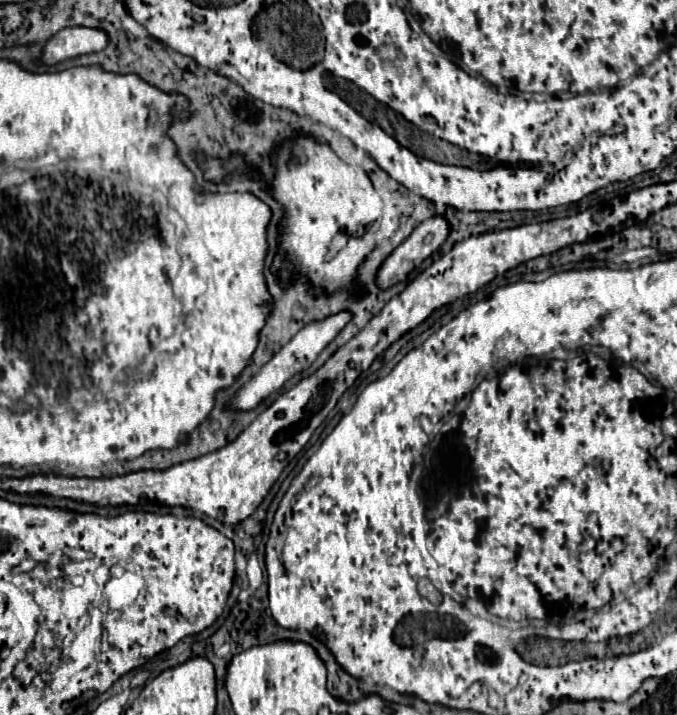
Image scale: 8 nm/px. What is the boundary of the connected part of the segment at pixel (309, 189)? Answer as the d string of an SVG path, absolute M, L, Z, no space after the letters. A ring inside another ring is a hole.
M305 136L295 138L293 144L281 146L275 160L277 160L277 166L275 166L277 172L275 172L271 190L273 190L273 196L285 206L287 222L285 222L285 234L281 236L281 252L275 256L271 270L281 270L281 268L291 266L293 270L307 274L315 286L323 286L327 292L333 292L337 288L351 288L355 270L367 254L367 244L349 244L347 242L347 246L341 248L333 258L327 258L327 248L339 230L347 230L351 240L355 240L355 238L363 236L363 228L367 224L371 224L373 220L377 220L381 216L381 198L373 190L369 176L361 168L347 166L333 154L333 150L329 150L327 146L317 144L313 138L305 138ZM289 254L299 256L301 262L297 264L295 260L287 260Z

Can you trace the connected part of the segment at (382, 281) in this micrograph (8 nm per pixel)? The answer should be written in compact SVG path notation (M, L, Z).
M433 216L421 222L411 236L399 244L381 264L375 276L375 284L387 290L399 282L405 282L409 274L421 266L421 262L431 256L447 238L449 224L443 216Z

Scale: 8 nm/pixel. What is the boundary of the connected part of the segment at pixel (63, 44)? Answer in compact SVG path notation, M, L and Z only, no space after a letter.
M63 28L51 36L43 48L43 62L53 66L67 58L101 52L109 44L109 36L101 28Z

